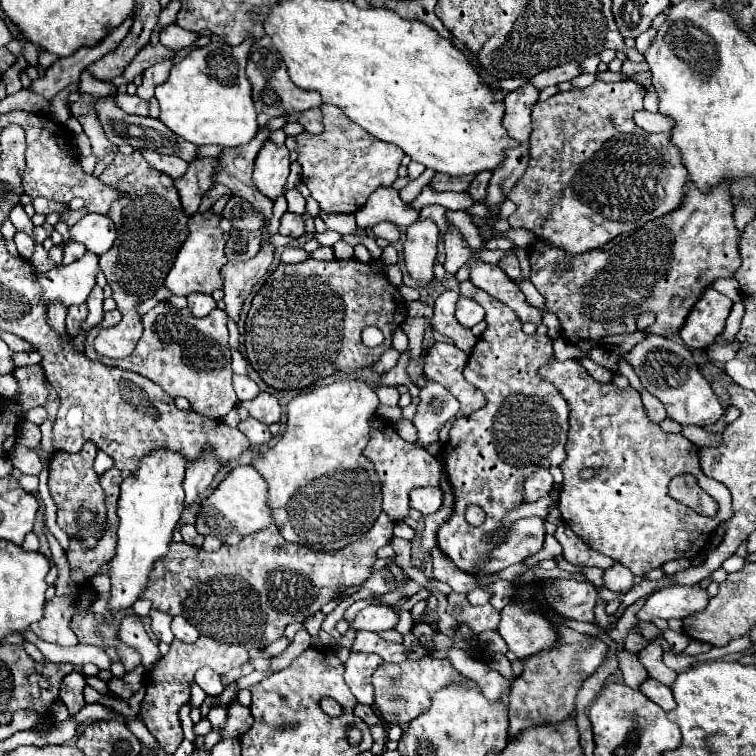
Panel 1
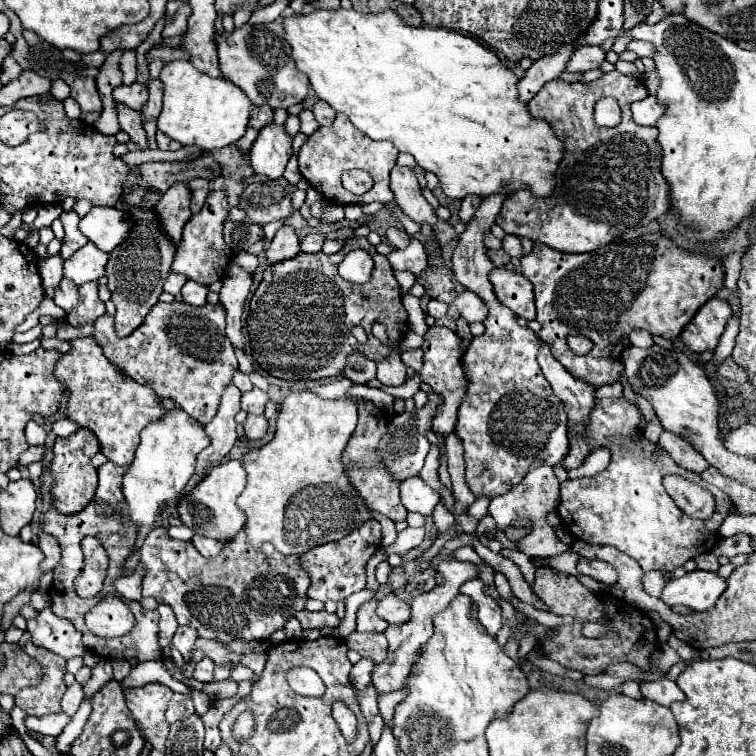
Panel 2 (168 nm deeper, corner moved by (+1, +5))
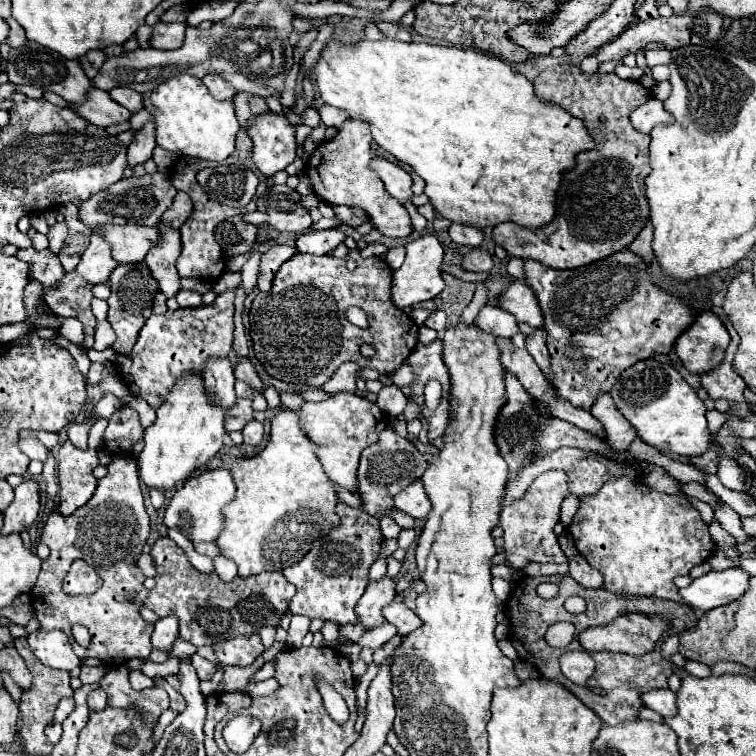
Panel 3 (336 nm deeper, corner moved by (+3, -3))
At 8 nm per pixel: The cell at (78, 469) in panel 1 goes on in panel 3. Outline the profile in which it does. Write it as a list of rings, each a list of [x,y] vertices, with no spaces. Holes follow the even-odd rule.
[[[65,441],[57,453],[57,477],[59,477],[59,513],[71,515],[85,505],[97,487],[93,469],[99,457],[95,449],[81,451],[71,441]]]

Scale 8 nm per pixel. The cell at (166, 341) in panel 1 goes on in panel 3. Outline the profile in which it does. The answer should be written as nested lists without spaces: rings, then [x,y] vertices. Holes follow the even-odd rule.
[[[227,289],[217,295],[211,305],[177,309],[173,313],[151,315],[139,333],[139,339],[131,355],[117,355],[119,373],[129,391],[145,399],[153,409],[159,409],[165,395],[181,373],[189,371],[195,375],[203,373],[207,357],[227,357],[233,345],[233,299],[237,289]]]

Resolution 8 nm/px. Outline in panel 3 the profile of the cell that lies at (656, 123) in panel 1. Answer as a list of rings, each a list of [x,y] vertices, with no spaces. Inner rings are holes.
[[[653,97],[645,105],[637,107],[631,113],[631,123],[633,123],[633,127],[637,131],[651,133],[651,129],[657,127],[657,125],[669,125],[669,123],[673,123],[673,117],[663,109],[663,103]]]

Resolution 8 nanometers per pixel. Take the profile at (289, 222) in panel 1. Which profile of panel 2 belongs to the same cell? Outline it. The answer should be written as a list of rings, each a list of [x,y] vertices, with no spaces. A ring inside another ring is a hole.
[[[283,225],[267,247],[267,259],[271,263],[291,259],[299,253],[299,237],[291,225]]]

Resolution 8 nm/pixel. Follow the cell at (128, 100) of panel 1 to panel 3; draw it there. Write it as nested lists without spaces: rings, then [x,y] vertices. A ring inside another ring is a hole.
[[[115,87],[115,89],[109,91],[109,95],[111,95],[113,101],[121,103],[121,105],[123,105],[125,109],[129,109],[131,113],[137,113],[137,111],[143,107],[141,95],[139,95],[137,91],[129,89],[129,87]]]

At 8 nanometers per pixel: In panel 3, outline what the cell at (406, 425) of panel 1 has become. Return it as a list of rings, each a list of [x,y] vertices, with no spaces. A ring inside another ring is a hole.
[[[383,387],[377,395],[377,405],[383,409],[389,417],[399,417],[407,405],[407,397],[399,391],[399,387]]]

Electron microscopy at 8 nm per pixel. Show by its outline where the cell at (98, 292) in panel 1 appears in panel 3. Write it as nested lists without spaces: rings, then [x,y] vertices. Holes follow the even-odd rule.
[[[77,271],[65,273],[61,285],[57,289],[49,289],[45,293],[45,303],[59,315],[59,317],[75,317],[83,323],[85,333],[85,347],[93,347],[97,319],[91,311],[91,293],[93,285],[89,285]]]

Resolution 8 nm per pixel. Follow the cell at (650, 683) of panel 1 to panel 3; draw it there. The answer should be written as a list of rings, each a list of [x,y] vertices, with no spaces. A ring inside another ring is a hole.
[[[653,689],[653,691],[647,691],[647,693],[643,693],[641,699],[643,699],[643,703],[649,709],[657,711],[665,719],[673,717],[677,713],[677,705],[675,705],[677,695],[671,689]]]

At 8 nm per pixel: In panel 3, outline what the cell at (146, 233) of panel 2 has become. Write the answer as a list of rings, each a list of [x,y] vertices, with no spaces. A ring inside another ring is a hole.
[[[119,265],[111,277],[109,277],[109,287],[111,287],[111,297],[107,299],[109,303],[109,323],[113,331],[117,333],[117,341],[113,343],[113,349],[121,355],[131,353],[137,335],[145,321],[151,317],[153,309],[153,295],[157,293],[157,281],[151,277],[147,265]]]

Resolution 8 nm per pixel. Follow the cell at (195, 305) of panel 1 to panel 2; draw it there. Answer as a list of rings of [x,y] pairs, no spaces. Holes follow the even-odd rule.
[[[187,281],[183,285],[183,289],[181,289],[183,301],[191,303],[191,305],[197,305],[197,307],[201,307],[201,305],[207,303],[207,293],[209,293],[209,289],[205,285],[195,283],[195,281]]]

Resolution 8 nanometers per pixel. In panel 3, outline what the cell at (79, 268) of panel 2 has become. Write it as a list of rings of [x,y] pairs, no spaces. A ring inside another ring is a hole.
[[[91,227],[91,243],[77,265],[77,273],[89,283],[105,283],[117,265],[111,257],[109,243],[97,233],[97,227]]]

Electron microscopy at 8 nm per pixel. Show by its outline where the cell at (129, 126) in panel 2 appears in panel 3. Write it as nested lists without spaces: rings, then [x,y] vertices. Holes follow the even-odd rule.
[[[93,89],[87,93],[85,101],[81,105],[71,105],[71,109],[81,115],[83,119],[91,121],[93,125],[115,125],[115,123],[123,123],[123,121],[129,121],[131,119],[131,113],[115,103],[107,91],[101,91],[101,89]]]

